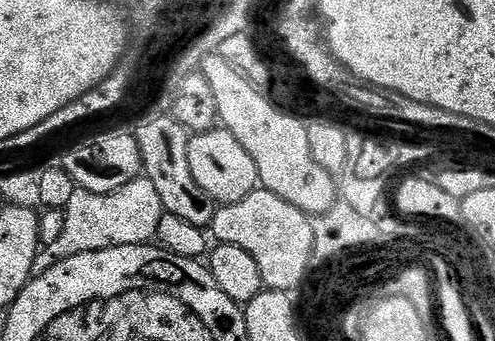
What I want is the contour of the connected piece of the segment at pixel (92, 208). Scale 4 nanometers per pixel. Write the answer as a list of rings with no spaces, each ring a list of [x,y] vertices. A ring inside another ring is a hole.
[[[143,175],[119,187],[119,191],[110,193],[92,193],[77,188],[75,196],[71,198],[71,203],[67,203],[64,211],[63,231],[59,239],[55,239],[55,243],[51,243],[37,254],[33,264],[37,273],[47,271],[55,262],[71,255],[103,251],[107,247],[148,245],[156,238],[160,219],[166,214],[159,199],[159,191],[155,191],[155,183],[151,183],[151,179]]]

